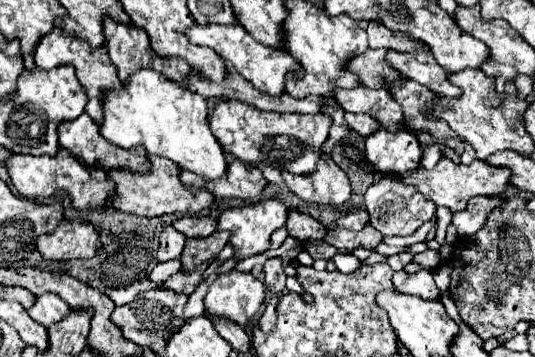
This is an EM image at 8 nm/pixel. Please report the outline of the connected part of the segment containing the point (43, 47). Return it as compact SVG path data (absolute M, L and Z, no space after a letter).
M54 29L50 31L48 35L42 37L42 41L38 43L36 51L34 51L34 61L36 61L36 67L40 69L50 69L52 65L72 65L76 69L76 77L78 81L82 83L86 95L88 95L88 105L86 105L86 113L96 121L96 123L102 123L104 117L102 117L102 101L104 101L104 95L108 89L122 89L122 81L118 79L116 75L116 67L110 63L110 57L108 57L108 51L104 47L98 47L98 49L92 49L84 39L76 39L68 33L64 33L62 29Z

